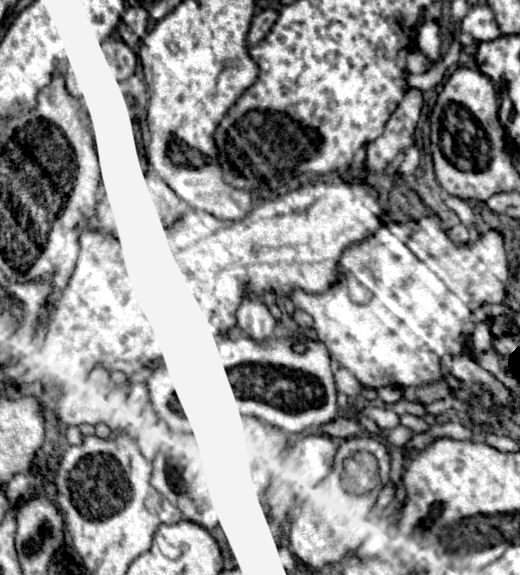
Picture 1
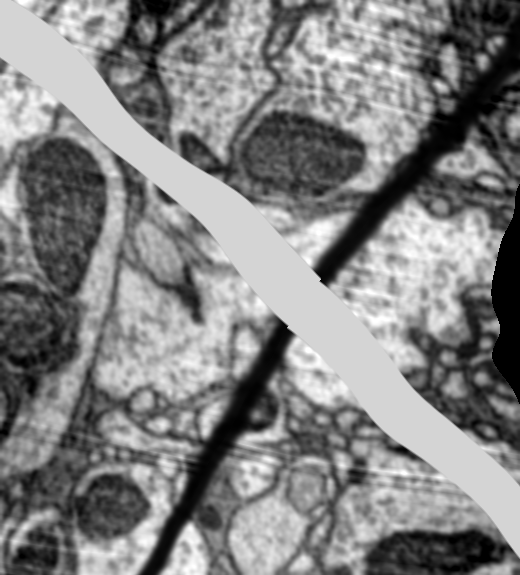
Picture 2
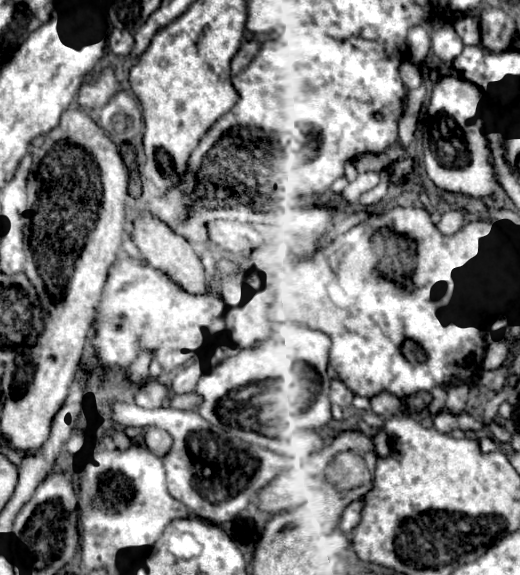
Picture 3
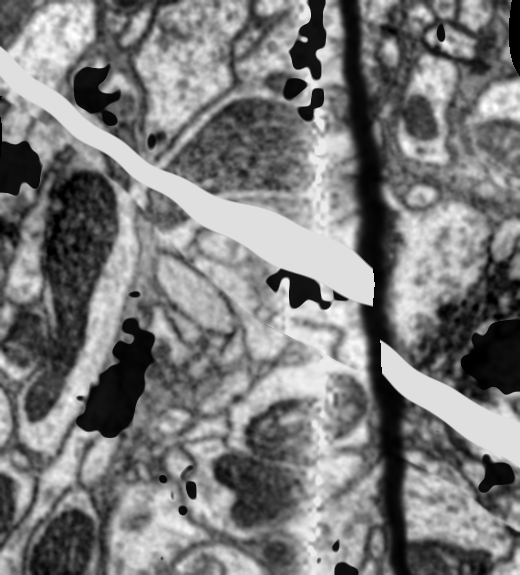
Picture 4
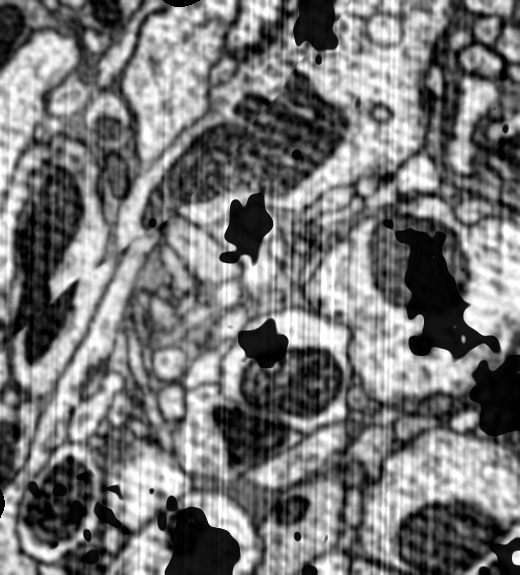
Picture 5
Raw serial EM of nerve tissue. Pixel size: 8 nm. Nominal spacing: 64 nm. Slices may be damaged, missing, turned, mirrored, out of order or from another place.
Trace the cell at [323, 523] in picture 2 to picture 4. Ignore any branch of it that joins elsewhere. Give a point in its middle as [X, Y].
[377, 544]

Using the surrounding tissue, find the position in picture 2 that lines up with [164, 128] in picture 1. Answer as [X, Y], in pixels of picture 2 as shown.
[185, 138]

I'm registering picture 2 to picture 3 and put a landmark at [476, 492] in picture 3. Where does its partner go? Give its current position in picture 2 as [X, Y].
[451, 512]

